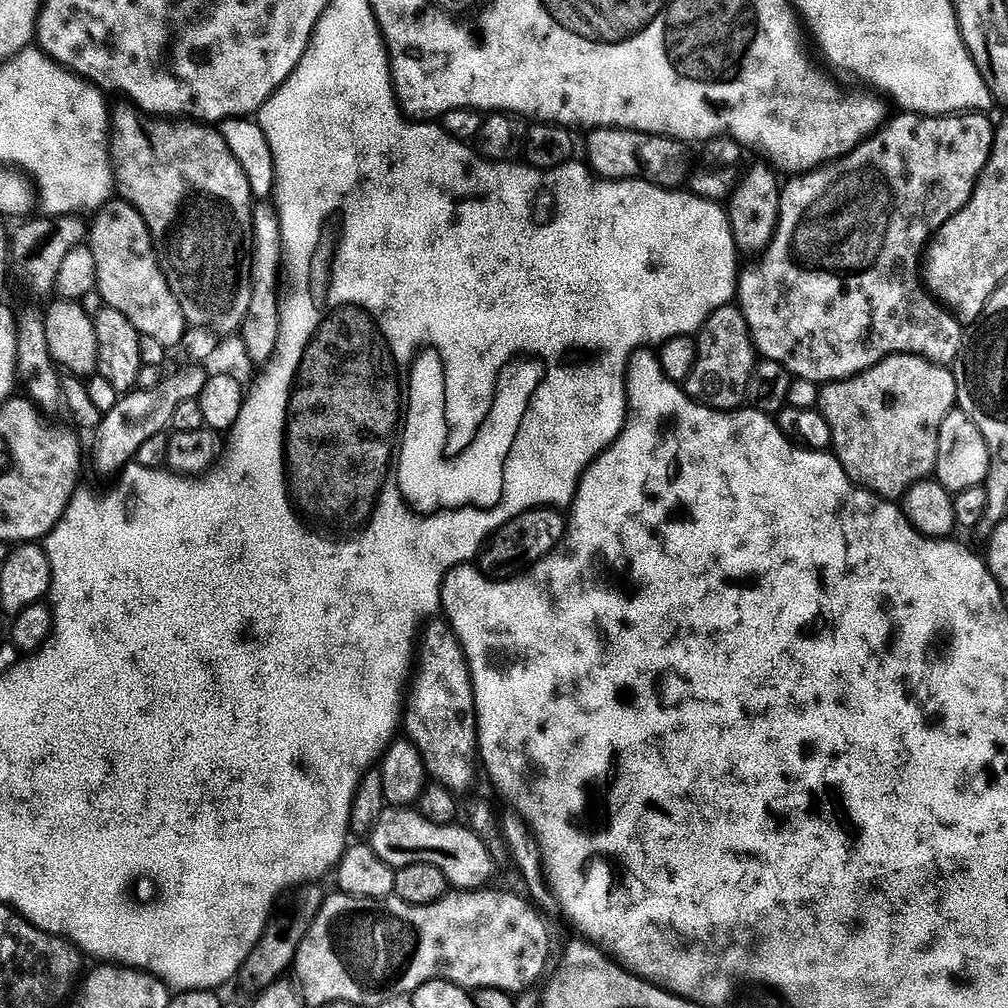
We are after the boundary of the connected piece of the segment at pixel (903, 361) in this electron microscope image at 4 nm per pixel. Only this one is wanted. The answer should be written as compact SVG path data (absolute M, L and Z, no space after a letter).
M889 356L880 364L848 380L833 380L820 389L818 410L830 422L832 448L840 465L855 484L885 502L903 501L905 494L936 471L942 422L957 407L956 373L922 356Z

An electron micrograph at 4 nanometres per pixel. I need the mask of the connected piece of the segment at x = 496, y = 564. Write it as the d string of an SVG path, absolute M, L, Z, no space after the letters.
M555 507L532 508L518 518L503 524L488 537L478 553L478 567L493 580L510 580L528 571L533 564L546 558L564 540L566 516Z

